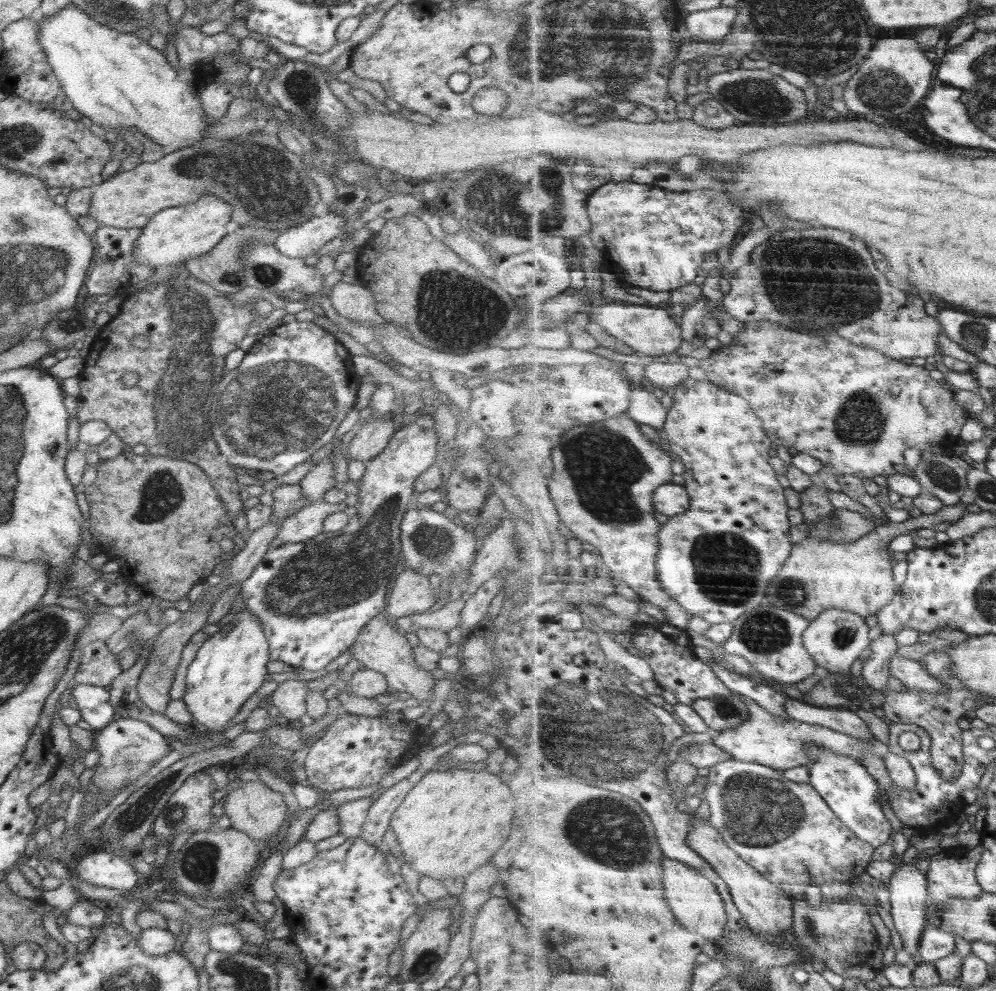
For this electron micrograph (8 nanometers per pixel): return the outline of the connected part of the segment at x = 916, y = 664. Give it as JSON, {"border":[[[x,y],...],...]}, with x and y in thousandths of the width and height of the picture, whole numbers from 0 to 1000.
{"border":[[[904,658],[898,660],[894,675],[897,682],[914,695],[928,696],[932,699],[946,699],[949,696],[947,687],[938,684],[926,668],[910,664]]]}

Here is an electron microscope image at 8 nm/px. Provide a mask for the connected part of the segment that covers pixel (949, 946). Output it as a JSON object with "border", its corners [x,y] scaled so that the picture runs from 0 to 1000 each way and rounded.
{"border":[[[936,932],[930,934],[930,940],[924,953],[924,963],[930,972],[941,972],[960,961],[962,961],[962,955],[960,955],[958,940],[954,940],[952,936],[936,934]]]}

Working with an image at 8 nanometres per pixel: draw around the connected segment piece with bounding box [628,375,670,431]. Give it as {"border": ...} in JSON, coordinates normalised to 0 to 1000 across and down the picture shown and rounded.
{"border":[[[631,378],[635,386],[635,406],[632,412],[633,420],[641,424],[649,433],[657,435],[666,433],[673,419],[673,412],[667,411],[664,402],[656,396],[648,394],[647,390],[639,388]]]}

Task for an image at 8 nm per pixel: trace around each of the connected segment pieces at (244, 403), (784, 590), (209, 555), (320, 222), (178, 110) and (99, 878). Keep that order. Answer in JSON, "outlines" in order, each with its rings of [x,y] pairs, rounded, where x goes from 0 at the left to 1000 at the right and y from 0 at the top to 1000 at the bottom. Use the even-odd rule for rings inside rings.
{"outlines":[[[[295,322],[288,327],[277,327],[272,331],[272,336],[257,344],[255,349],[246,355],[246,359],[239,371],[227,374],[220,385],[218,393],[212,403],[210,425],[212,426],[212,438],[217,445],[225,462],[237,471],[255,473],[258,475],[275,476],[277,480],[285,479],[299,468],[307,466],[313,458],[327,447],[332,446],[344,426],[349,415],[352,415],[357,406],[357,400],[362,388],[362,379],[356,374],[351,355],[340,346],[335,337],[329,335],[325,330],[319,329],[314,324],[303,324]]],[[[962,509],[961,511],[950,511],[938,519],[919,518],[916,523],[905,528],[884,529],[873,539],[867,541],[859,547],[835,547],[833,545],[821,545],[821,543],[809,543],[803,549],[798,549],[794,563],[787,570],[785,581],[776,585],[776,591],[771,593],[771,604],[780,613],[803,619],[805,622],[811,623],[814,627],[818,627],[826,618],[835,614],[844,614],[862,619],[867,624],[881,622],[882,618],[899,605],[903,599],[904,591],[898,583],[898,567],[896,561],[892,561],[894,557],[894,549],[908,539],[915,539],[924,533],[937,533],[944,527],[963,526],[972,519],[971,510]]],[[[123,455],[114,462],[98,466],[96,476],[95,486],[86,489],[84,494],[90,510],[90,521],[85,530],[92,543],[98,545],[101,559],[119,569],[128,589],[141,591],[145,598],[171,607],[185,605],[195,589],[204,587],[211,579],[218,577],[247,549],[251,535],[246,540],[237,535],[209,479],[195,467],[151,457],[139,459],[134,455]],[[223,543],[232,543],[236,548],[235,553],[223,555],[220,550]]],[[[328,212],[325,217],[310,221],[305,227],[283,233],[275,248],[281,255],[293,260],[314,262],[328,244],[341,239],[345,227],[343,219]]],[[[71,2],[65,8],[62,8],[62,10],[56,12],[56,14],[46,17],[42,23],[38,22],[38,42],[40,42],[40,46],[44,48],[44,52],[46,52],[46,57],[48,57],[48,65],[52,68],[52,71],[54,71],[54,75],[57,77],[62,91],[68,100],[72,102],[72,107],[81,116],[90,119],[94,125],[100,126],[103,129],[110,129],[109,131],[116,131],[114,133],[117,133],[118,128],[137,127],[137,129],[140,129],[142,133],[149,137],[149,140],[157,142],[167,153],[185,150],[187,147],[183,146],[184,141],[193,141],[195,144],[205,143],[203,136],[205,136],[205,130],[209,128],[209,123],[207,123],[205,119],[207,115],[204,113],[200,99],[193,93],[189,81],[173,69],[171,64],[167,61],[167,58],[159,49],[149,45],[149,42],[144,41],[138,34],[129,34],[100,24],[98,21],[92,19],[88,13],[78,9],[77,6],[74,6]]],[[[95,859],[85,864],[72,879],[75,879],[80,887],[90,889],[93,893],[126,899],[131,899],[139,890],[138,878],[129,868],[106,859]]]]}

